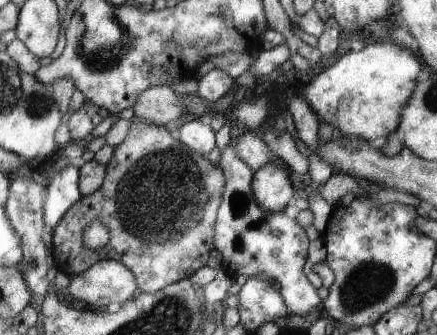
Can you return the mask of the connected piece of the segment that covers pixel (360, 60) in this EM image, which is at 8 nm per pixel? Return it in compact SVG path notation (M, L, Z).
M390 41L386 43L371 43L361 51L347 51L341 55L333 65L317 73L308 83L302 83L298 92L309 103L309 107L317 113L321 121L333 125L337 132L350 137L359 137L367 142L376 137L389 136L393 133L402 121L402 113L406 111L411 96L414 95L417 85L415 77L421 71L421 65L417 57L407 49L399 47L399 43Z

